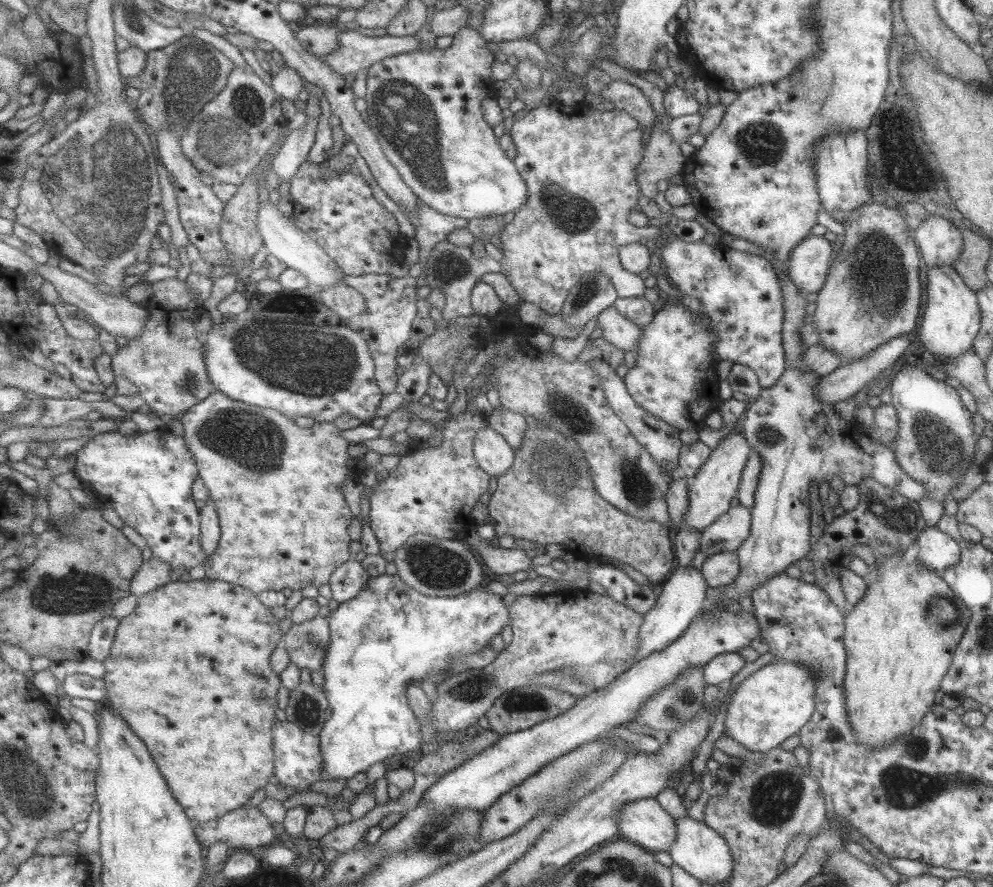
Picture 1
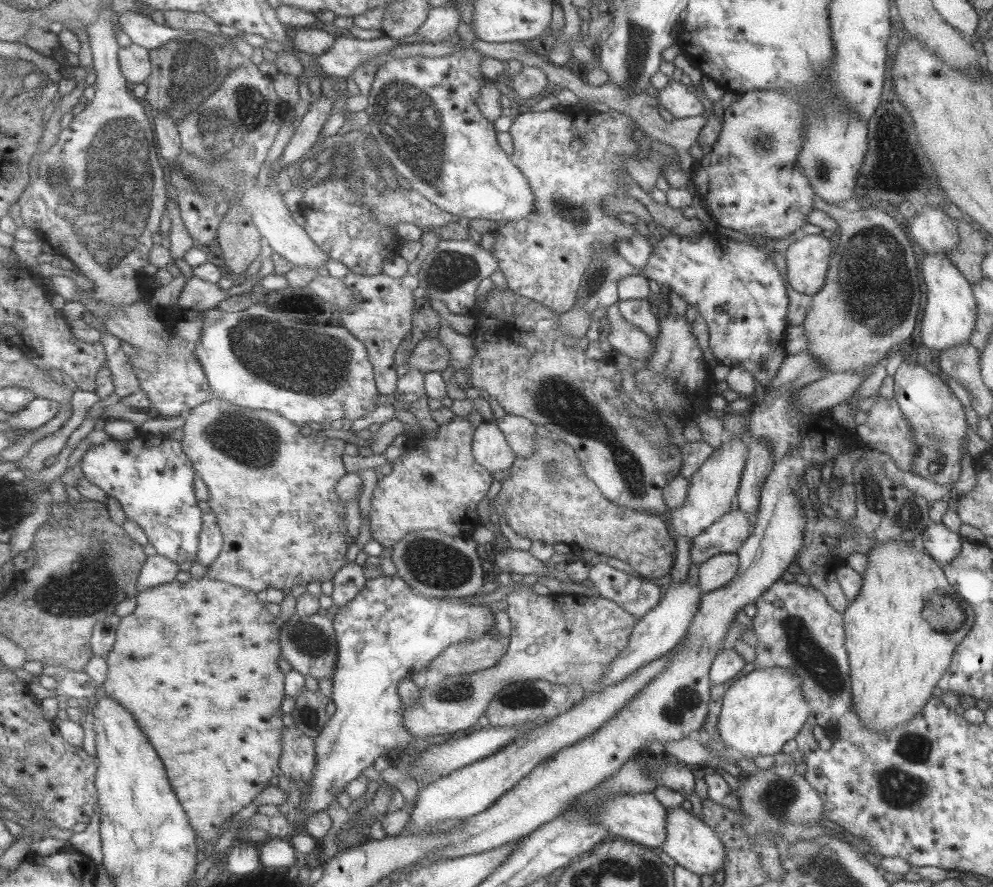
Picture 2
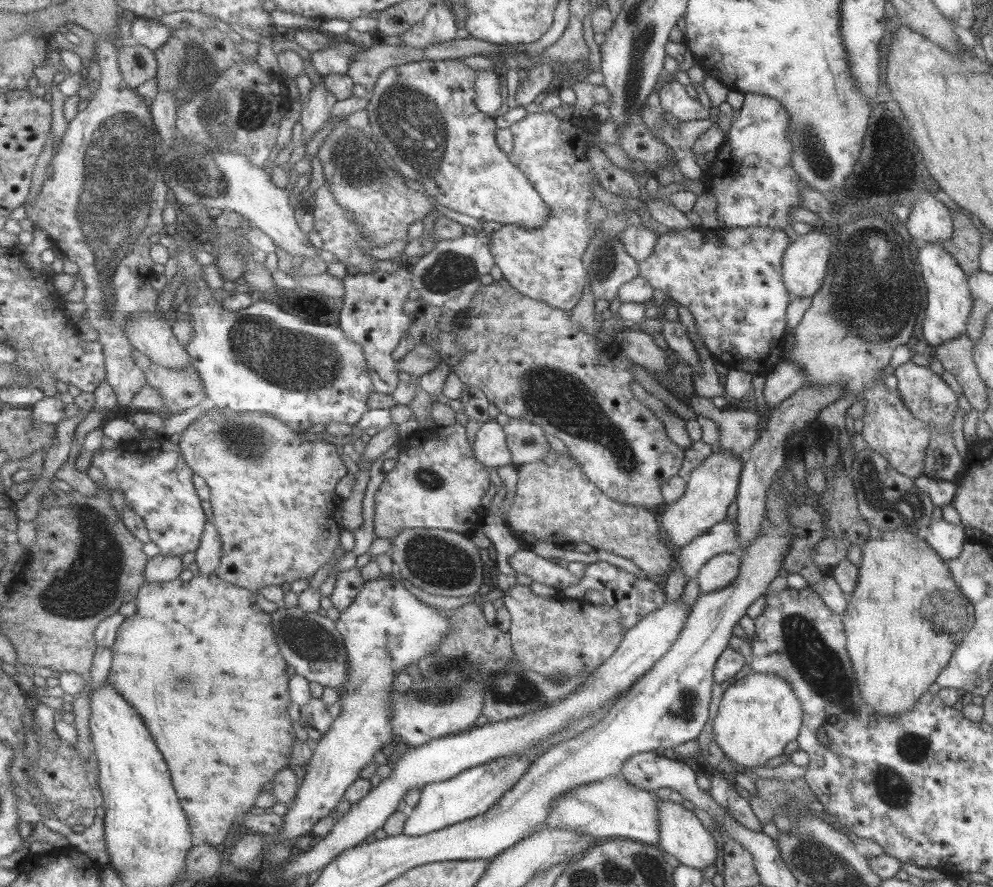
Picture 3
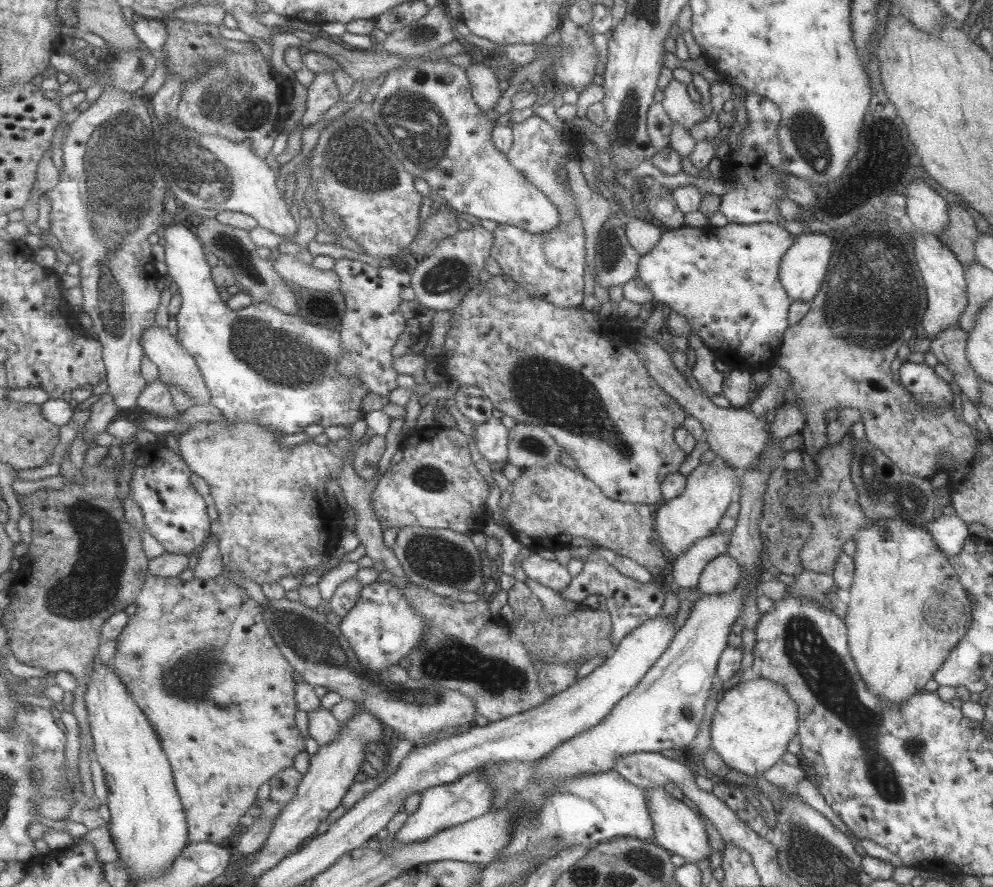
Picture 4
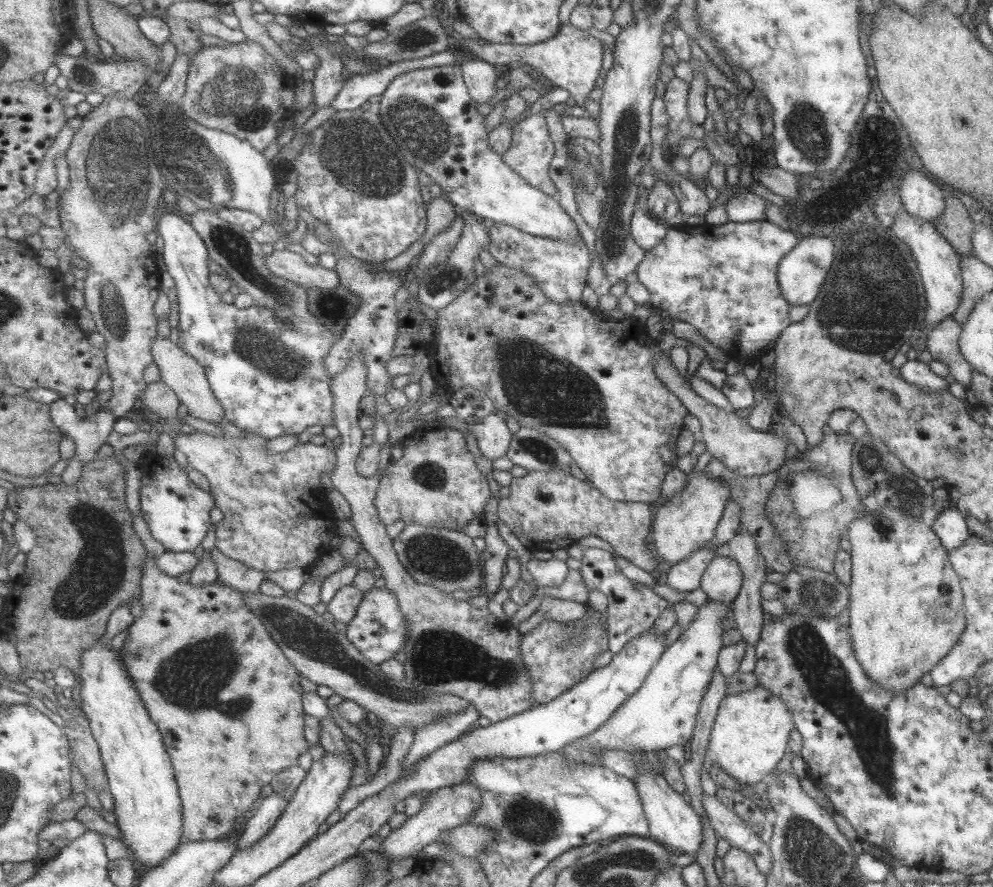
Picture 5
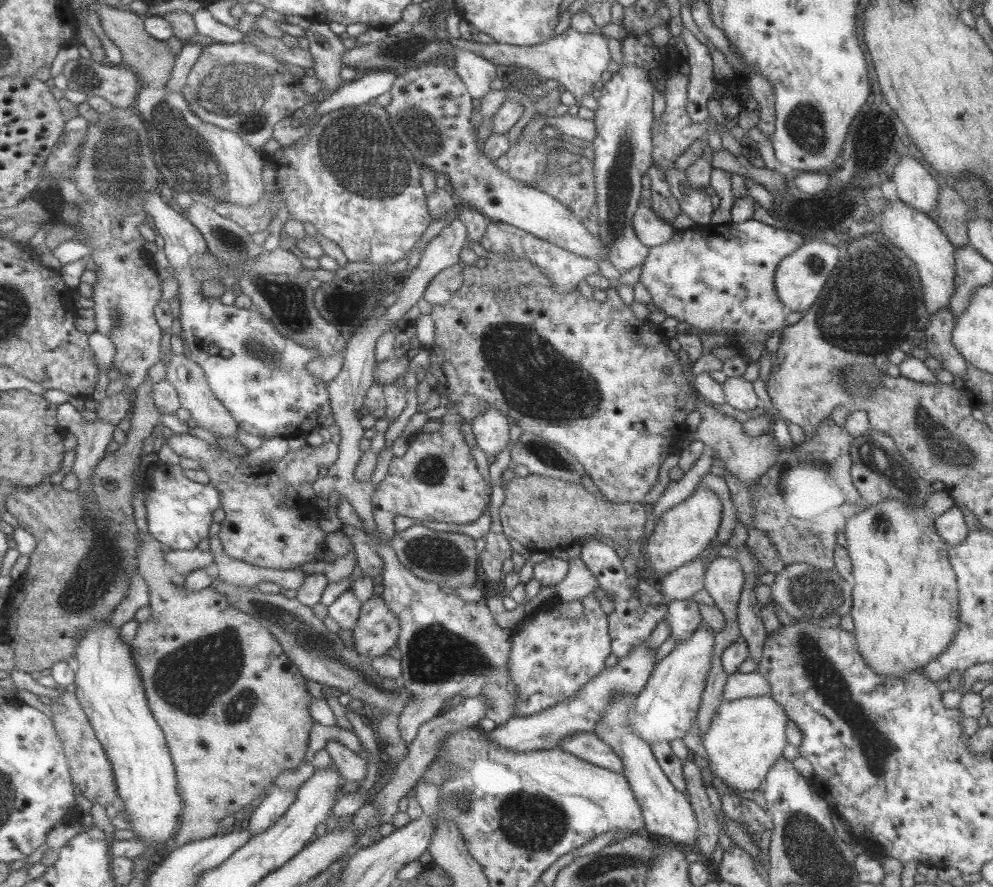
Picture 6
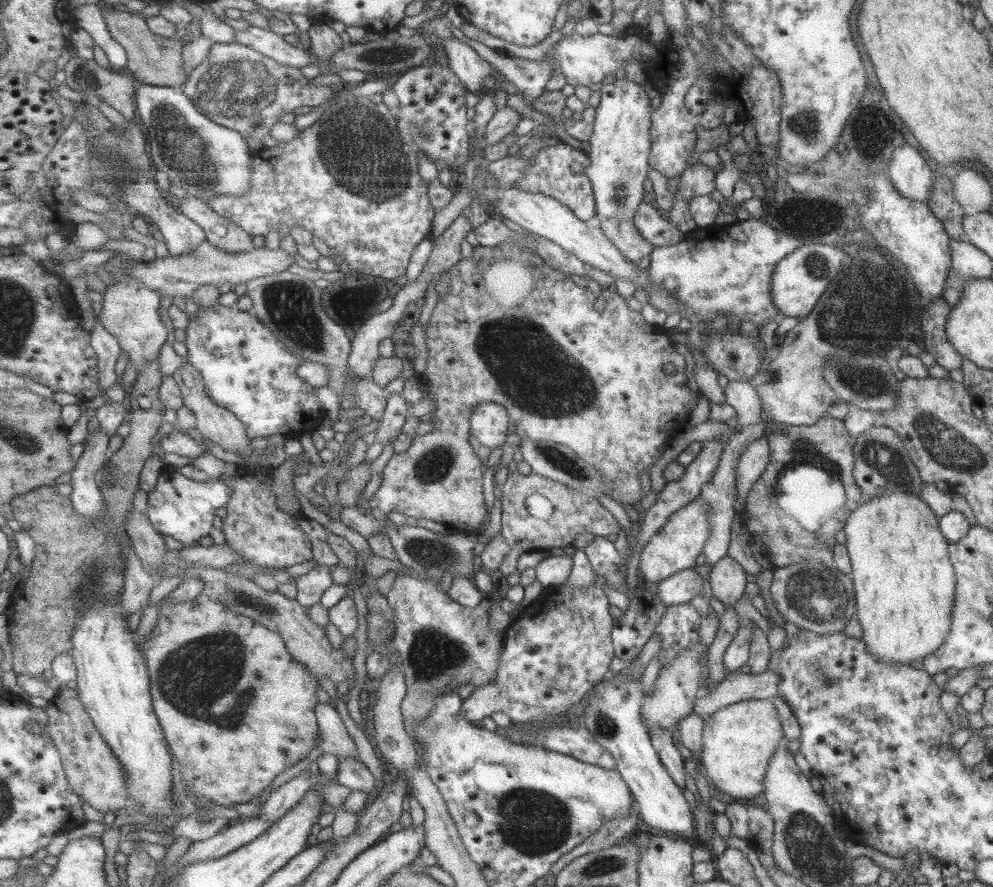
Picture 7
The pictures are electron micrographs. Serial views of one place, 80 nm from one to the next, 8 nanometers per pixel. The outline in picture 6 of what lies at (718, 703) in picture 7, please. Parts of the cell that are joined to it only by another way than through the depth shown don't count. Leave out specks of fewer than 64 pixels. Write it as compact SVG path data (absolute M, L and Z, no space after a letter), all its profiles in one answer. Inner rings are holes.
M736 671L727 676L723 693L721 693L721 702L755 696L769 696L767 679L761 677L756 671L749 674Z

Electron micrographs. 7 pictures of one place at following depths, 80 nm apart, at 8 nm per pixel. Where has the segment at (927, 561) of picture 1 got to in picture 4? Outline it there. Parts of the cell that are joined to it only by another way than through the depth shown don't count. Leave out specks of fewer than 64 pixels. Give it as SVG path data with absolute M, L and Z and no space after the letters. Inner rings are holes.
M940 515L925 524L926 531L931 535L935 546L947 557L961 552L965 538L969 536L967 524L957 515Z

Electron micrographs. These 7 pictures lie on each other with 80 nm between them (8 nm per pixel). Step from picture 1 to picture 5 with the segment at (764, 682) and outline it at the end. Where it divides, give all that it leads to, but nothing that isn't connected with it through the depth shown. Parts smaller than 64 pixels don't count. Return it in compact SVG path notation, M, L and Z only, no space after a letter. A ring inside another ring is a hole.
M759 685L749 692L729 692L716 713L707 743L709 755L731 778L758 787L788 750L787 741L794 729L791 711L767 688Z

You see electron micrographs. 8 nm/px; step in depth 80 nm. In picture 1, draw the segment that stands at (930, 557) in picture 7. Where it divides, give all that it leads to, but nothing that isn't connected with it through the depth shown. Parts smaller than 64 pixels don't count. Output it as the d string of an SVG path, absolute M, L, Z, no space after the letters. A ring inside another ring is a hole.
M896 552L890 556L878 557L878 567L876 568L877 581L867 585L866 593L853 605L853 608L844 618L844 637L842 643L846 653L845 676L843 678L843 693L845 693L845 711L847 713L847 723L849 729L853 731L855 743L866 746L867 748L889 748L893 742L897 741L901 735L909 733L913 727L919 725L919 721L923 716L927 715L927 711L933 706L935 692L939 690L940 681L943 675L947 673L952 662L957 643L966 627L970 612L959 601L953 591L943 582L941 576L932 570L925 568L918 563L916 558L913 561L903 561L902 554L904 552Z

